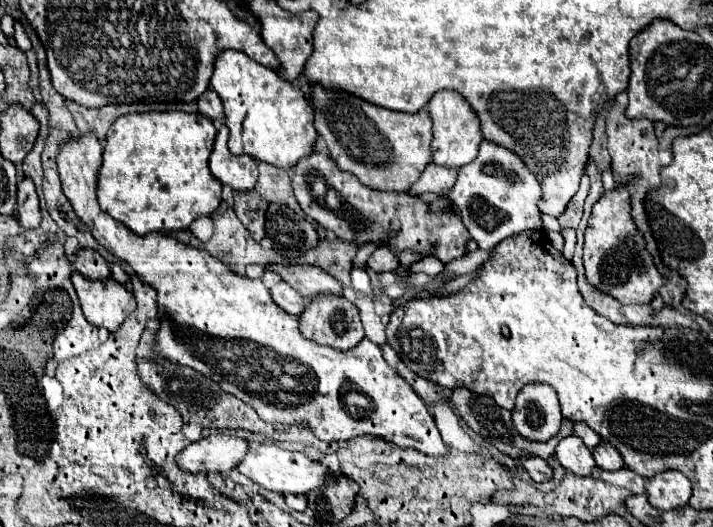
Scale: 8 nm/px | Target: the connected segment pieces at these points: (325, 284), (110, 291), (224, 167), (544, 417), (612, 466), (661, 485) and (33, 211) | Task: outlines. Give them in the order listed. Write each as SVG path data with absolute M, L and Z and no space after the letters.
M272 266L272 272L278 274L286 284L298 290L304 298L312 298L318 294L334 294L342 296L342 288L334 276L316 266Z
M72 272L72 282L86 320L98 328L116 332L136 308L134 294L112 278L88 280L78 272Z
M222 126L220 132L216 134L214 150L212 150L210 162L208 162L212 176L220 184L226 184L236 192L254 190L256 178L258 178L256 160L252 160L250 156L232 156L228 152L226 142L228 142L228 128Z
M526 384L516 396L512 420L516 430L528 440L546 442L554 438L562 422L556 390L550 384Z
M600 442L594 448L594 460L596 460L596 466L602 468L602 470L620 470L620 468L624 468L622 454L610 442Z
M666 470L660 472L646 482L646 496L652 506L658 510L674 510L688 504L692 496L690 480L682 476L682 472Z
M24 178L18 184L18 208L16 208L18 220L24 230L34 230L40 226L40 206L38 206L38 194L34 188L34 182L30 178Z

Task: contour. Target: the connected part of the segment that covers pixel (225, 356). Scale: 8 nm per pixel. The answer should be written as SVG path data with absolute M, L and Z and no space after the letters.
M86 132L78 138L70 138L66 144L60 144L56 164L62 192L72 202L78 218L92 230L92 236L116 258L128 262L144 284L156 288L158 318L162 322L156 336L156 352L162 354L166 360L190 366L204 376L214 378L226 392L250 404L266 422L280 422L288 426L308 424L308 428L320 440L350 440L370 434L390 444L396 444L398 448L412 448L432 458L448 456L448 448L434 424L434 418L428 414L424 400L400 374L396 374L386 364L386 360L382 358L382 350L374 342L364 338L356 348L348 352L320 346L300 334L296 316L286 314L272 300L262 280L250 280L246 276L234 274L228 270L226 264L210 256L206 250L184 246L166 234L150 232L146 236L138 236L130 228L124 228L124 224L120 224L118 220L112 220L112 216L108 216L106 212L102 212L96 198L102 146L94 132Z

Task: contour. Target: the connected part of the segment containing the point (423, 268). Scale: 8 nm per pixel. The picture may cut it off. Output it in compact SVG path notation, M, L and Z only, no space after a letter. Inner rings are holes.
M434 257L424 258L423 260L411 265L413 273L422 272L430 276L436 276L442 273L444 268L445 265Z

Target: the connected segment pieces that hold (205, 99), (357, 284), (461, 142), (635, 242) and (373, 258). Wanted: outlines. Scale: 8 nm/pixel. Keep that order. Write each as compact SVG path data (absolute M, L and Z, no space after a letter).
M210 88L210 90L206 90L206 92L198 98L198 108L200 108L200 114L208 116L210 120L224 118L222 100L220 100L220 96L216 96L216 92L214 92L212 88Z
M352 268L352 286L354 286L358 292L374 294L372 284L370 284L370 276L366 274L364 268Z
M442 90L436 92L434 98L428 102L426 110L432 116L434 122L434 138L432 138L432 160L434 164L448 166L448 168L460 168L468 162L472 162L478 154L478 146L484 140L480 132L480 120L476 112L472 112L472 106L458 96L458 92L452 90Z
M616 184L614 190L604 192L594 204L586 228L584 266L588 282L614 296L618 302L650 304L654 294L666 284L666 278L658 272L652 254L646 250L646 240L630 216L630 198L632 194L628 192L628 188L620 188L620 184Z
M381 247L377 248L369 257L367 266L378 273L383 271L392 272L400 266L400 263L390 248Z

